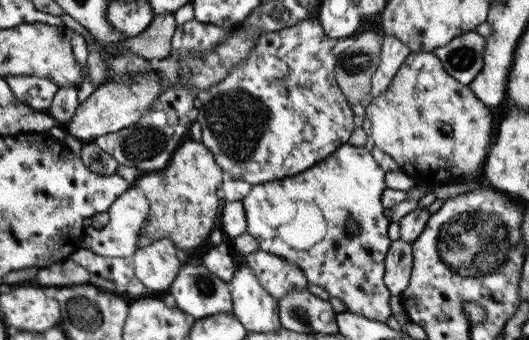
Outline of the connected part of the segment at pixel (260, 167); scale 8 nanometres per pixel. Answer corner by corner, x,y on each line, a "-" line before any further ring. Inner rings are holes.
309,17
296,25
274,32
266,32
255,41
246,59
237,63
229,71
226,78
214,87
208,88
207,91
204,90
194,95
195,99
200,101
198,117
195,121
200,123
200,129
202,130
201,143
213,153
216,164
224,171
227,178
231,180
242,179
255,186
272,180
283,179
284,177
296,176
301,172
307,171
312,165
324,161
328,155
333,154
340,146
349,142
350,135
355,129
355,115
351,109
352,105
347,103
346,96
342,93
335,78
337,55
334,55
332,49
334,49
337,41
338,38
326,35
318,19

